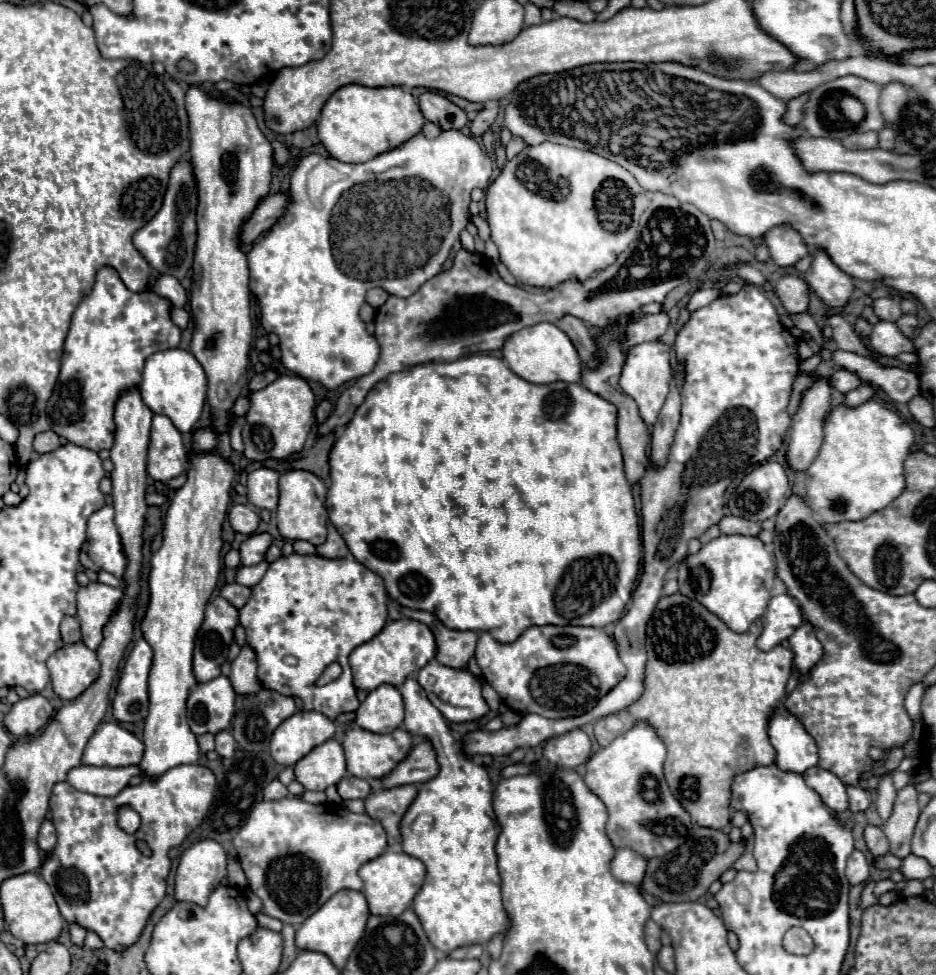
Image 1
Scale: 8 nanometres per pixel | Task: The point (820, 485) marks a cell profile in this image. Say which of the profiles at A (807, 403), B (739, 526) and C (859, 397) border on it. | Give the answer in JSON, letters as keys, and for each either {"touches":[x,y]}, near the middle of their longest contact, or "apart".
{"A":{"touches":[822,440]},"B":"apart","C":{"touches":[857,406]}}

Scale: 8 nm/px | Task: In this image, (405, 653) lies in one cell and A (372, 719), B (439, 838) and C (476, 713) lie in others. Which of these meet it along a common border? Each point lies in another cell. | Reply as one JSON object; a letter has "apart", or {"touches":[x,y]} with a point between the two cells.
{"A":{"touches":[381,684]},"B":{"touches":[406,679]},"C":{"touches":[424,665]}}

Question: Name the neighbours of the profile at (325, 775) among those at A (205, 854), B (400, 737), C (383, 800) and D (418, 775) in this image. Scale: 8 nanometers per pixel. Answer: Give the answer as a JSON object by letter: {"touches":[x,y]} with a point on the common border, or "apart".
{"A":"apart","B":{"touches":[344,756]},"C":"apart","D":"apart"}

